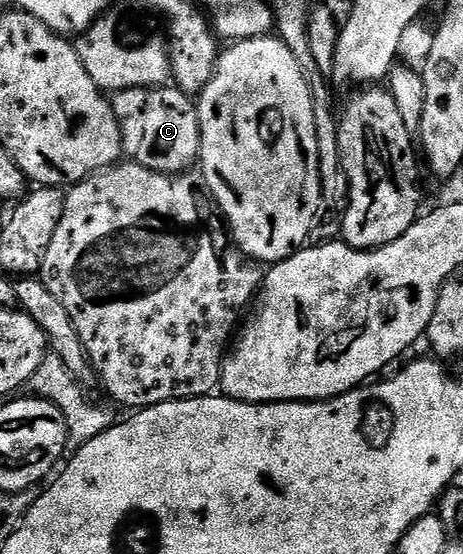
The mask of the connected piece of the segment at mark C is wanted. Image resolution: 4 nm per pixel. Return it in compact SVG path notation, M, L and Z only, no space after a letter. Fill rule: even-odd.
M174 85L138 87L114 92L110 105L119 122L128 160L166 175L178 175L196 166L201 145L201 125L196 100L188 92Z

